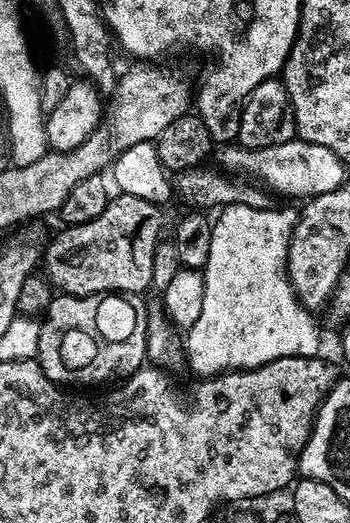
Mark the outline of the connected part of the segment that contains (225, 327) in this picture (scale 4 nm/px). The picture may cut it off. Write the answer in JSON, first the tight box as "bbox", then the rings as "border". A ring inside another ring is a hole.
{"bbox":[186,205,320,378],"border":[[[225,205],[219,210],[218,216],[212,221],[212,234],[210,235],[210,255],[208,262],[204,264],[202,270],[204,275],[204,294],[202,295],[202,315],[198,315],[198,323],[187,330],[186,333],[186,365],[192,368],[197,378],[215,377],[217,373],[230,373],[233,369],[257,369],[274,359],[283,357],[314,357],[320,350],[320,329],[316,326],[316,321],[311,312],[300,304],[296,298],[296,293],[292,289],[292,284],[288,278],[288,248],[292,242],[292,233],[296,230],[298,220],[297,210],[279,209],[259,209],[258,207],[246,207],[245,205]]]}

